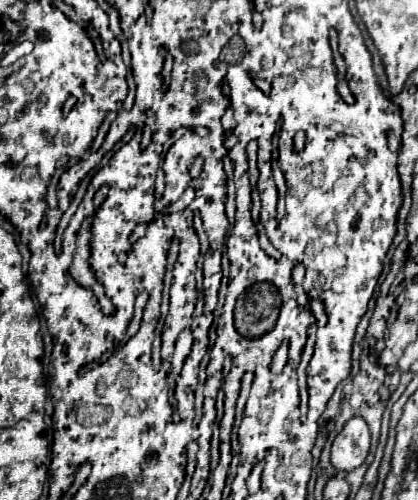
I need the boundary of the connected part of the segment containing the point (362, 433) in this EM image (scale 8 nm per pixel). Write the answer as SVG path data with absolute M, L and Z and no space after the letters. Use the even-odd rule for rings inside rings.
M351 417L331 445L333 467L343 471L351 471L359 467L369 453L369 441L371 435L365 419Z

